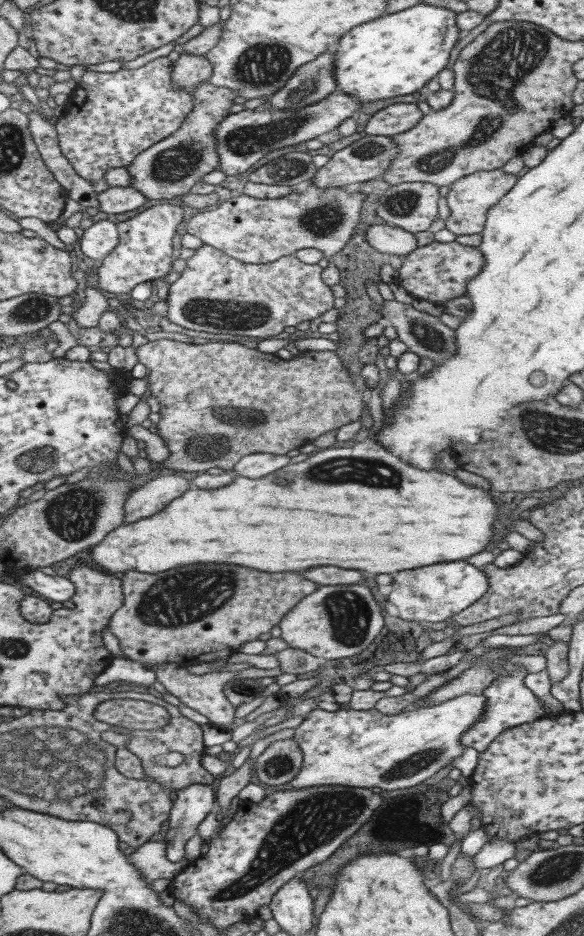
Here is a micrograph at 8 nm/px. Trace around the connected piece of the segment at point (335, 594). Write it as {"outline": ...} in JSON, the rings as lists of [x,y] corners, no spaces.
{"outline":[[[363,584],[321,586],[295,604],[280,622],[281,637],[290,648],[333,661],[362,652],[384,628],[380,605]]]}

